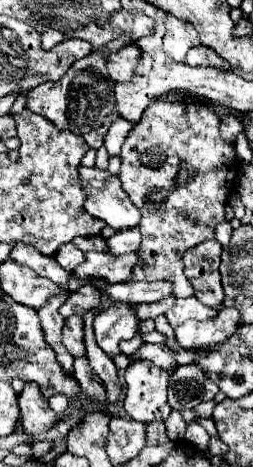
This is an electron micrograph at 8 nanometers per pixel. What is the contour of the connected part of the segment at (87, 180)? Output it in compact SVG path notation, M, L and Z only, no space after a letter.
M79 167L81 189L85 191L85 211L103 219L115 231L131 229L139 225L141 213L129 201L129 195L121 189L117 175L101 171L97 167Z

